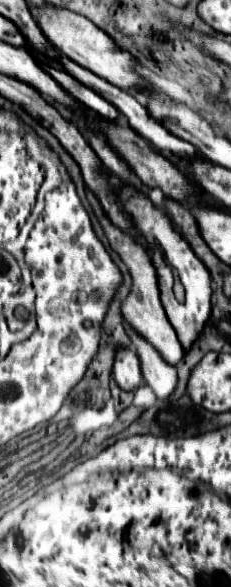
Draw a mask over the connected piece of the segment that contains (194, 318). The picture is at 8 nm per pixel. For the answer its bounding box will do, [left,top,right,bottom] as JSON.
[119,186,211,352]

